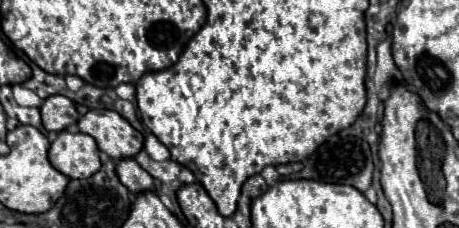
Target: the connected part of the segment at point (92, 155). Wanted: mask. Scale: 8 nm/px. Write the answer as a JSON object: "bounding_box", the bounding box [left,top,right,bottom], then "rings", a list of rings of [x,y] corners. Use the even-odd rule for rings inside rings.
{"bounding_box":[48,131,100,179],"rings":[[[62,131],[48,151],[50,163],[68,179],[88,179],[100,169],[96,141],[80,131]]]}

